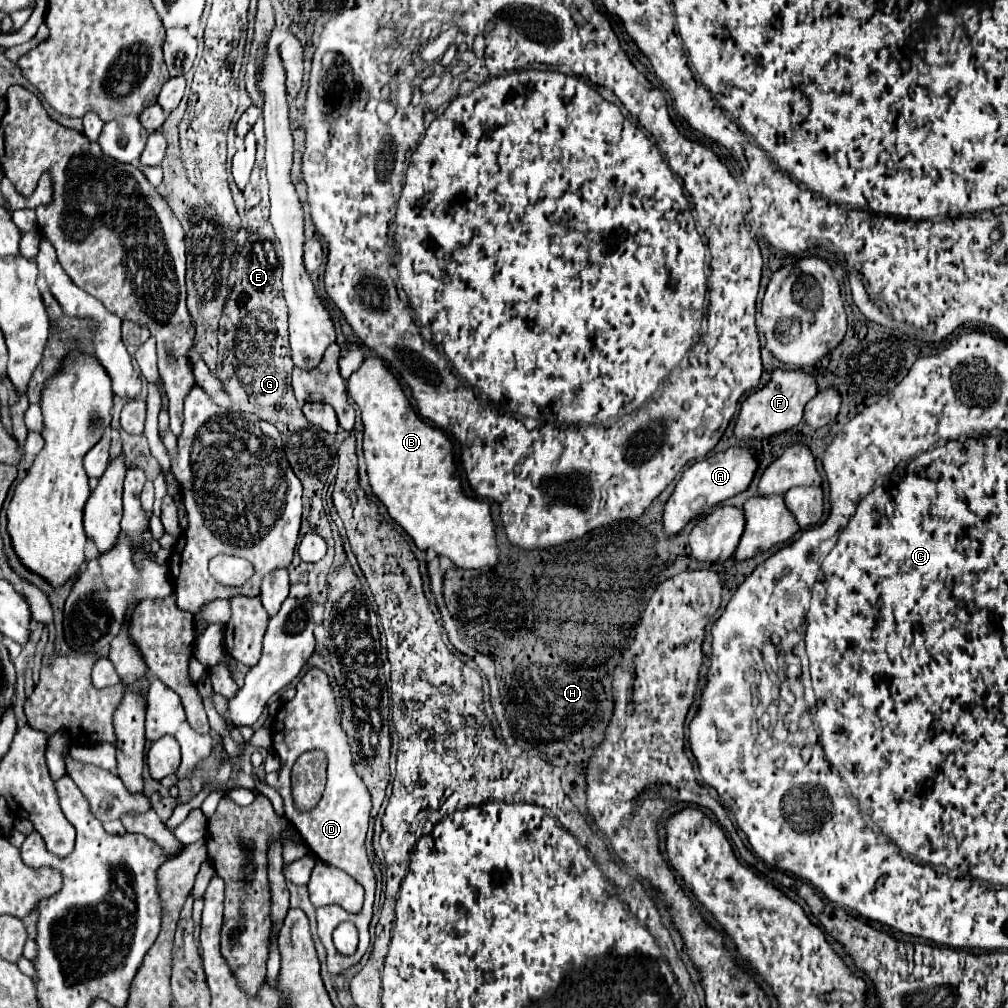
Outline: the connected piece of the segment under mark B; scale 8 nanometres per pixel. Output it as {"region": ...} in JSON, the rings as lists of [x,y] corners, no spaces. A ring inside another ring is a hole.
{"region":[[[366,358],[348,378],[346,388],[362,412],[364,458],[372,492],[386,506],[390,518],[412,536],[422,552],[432,548],[460,568],[494,566],[498,548],[490,504],[464,496],[448,436],[418,416],[380,358]]]}

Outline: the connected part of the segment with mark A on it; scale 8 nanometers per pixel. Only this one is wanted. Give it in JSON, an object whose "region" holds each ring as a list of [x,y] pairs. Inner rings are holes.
{"region":[[[728,448],[724,452],[706,456],[704,460],[690,466],[678,480],[672,496],[668,498],[668,502],[664,506],[664,534],[668,538],[676,536],[690,520],[700,518],[716,504],[744,492],[748,488],[748,484],[752,482],[756,466],[758,466],[758,462],[756,462],[754,452],[744,450],[744,448]]]}

